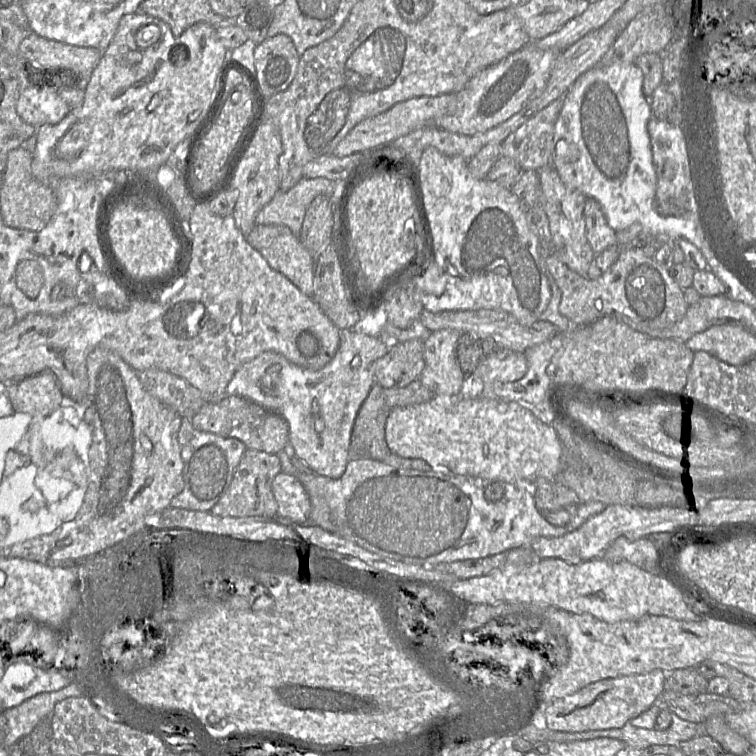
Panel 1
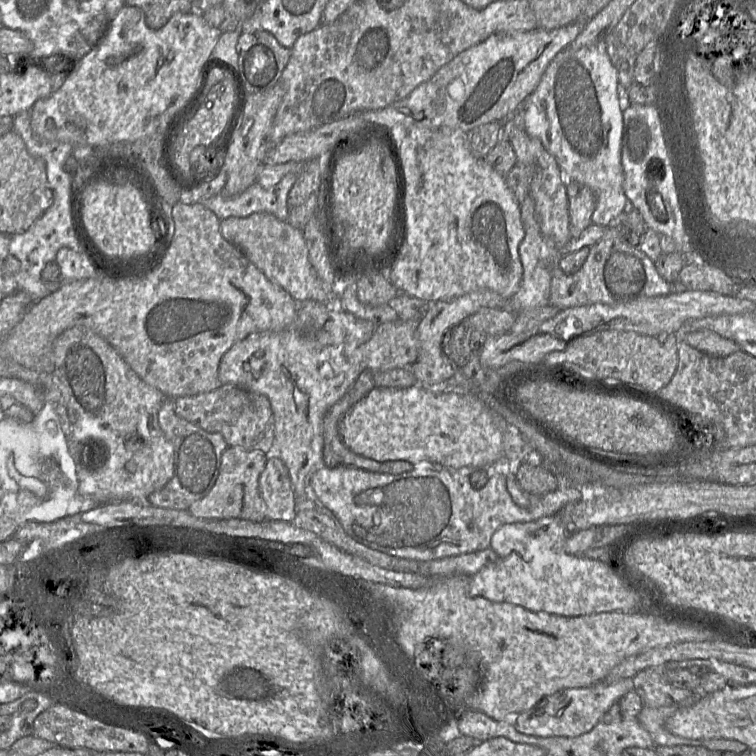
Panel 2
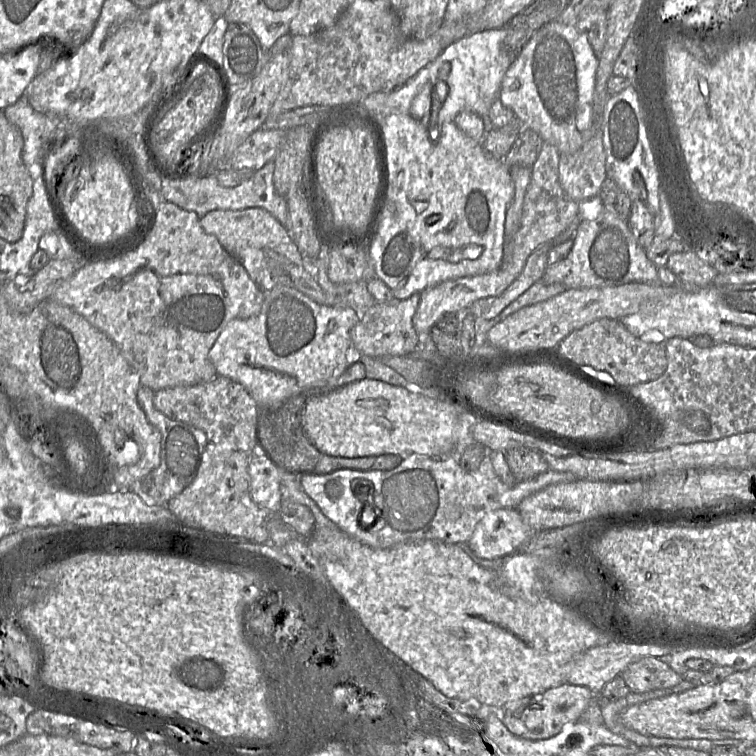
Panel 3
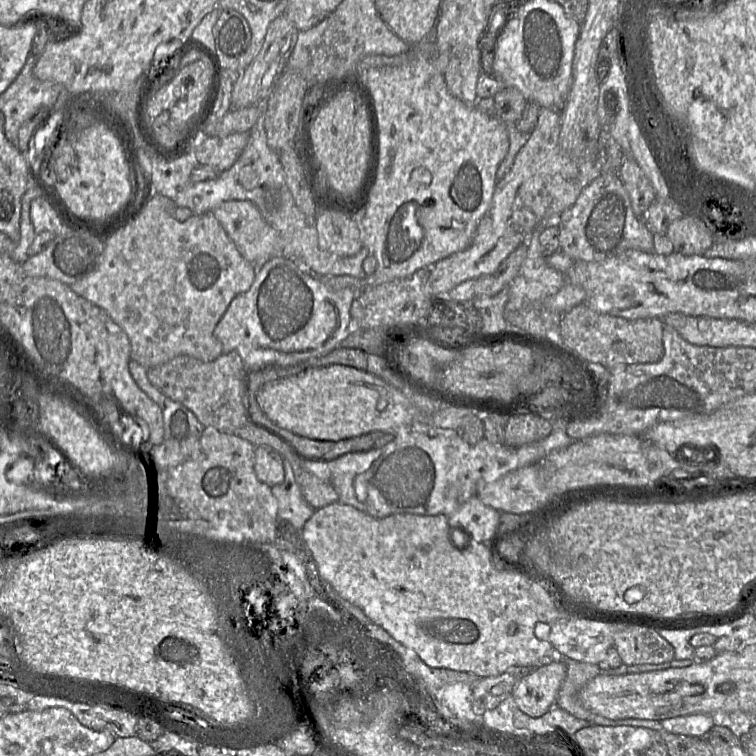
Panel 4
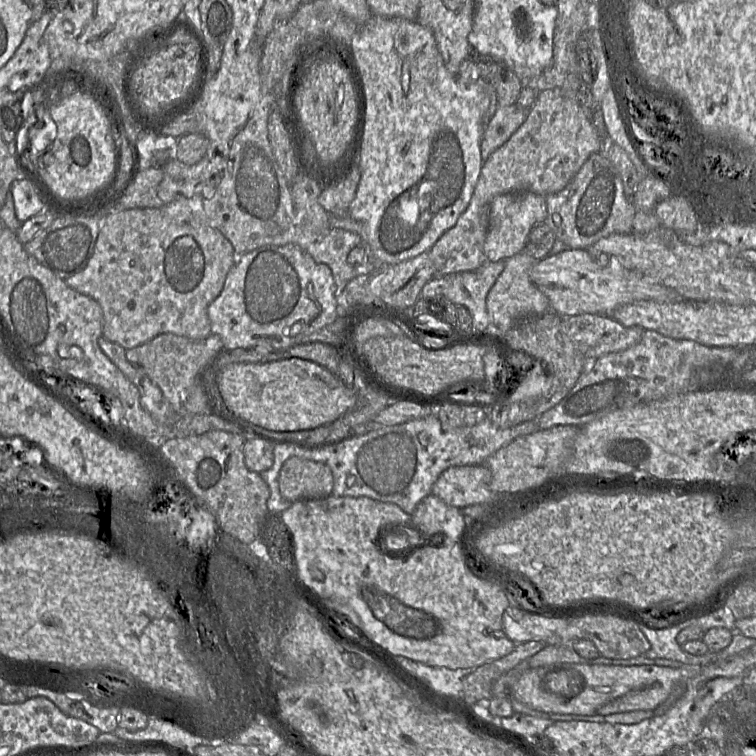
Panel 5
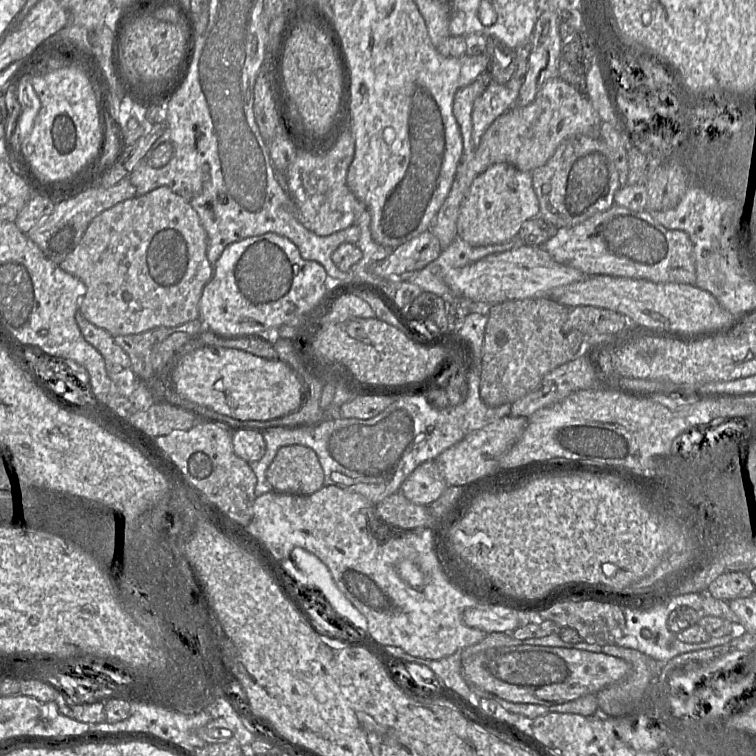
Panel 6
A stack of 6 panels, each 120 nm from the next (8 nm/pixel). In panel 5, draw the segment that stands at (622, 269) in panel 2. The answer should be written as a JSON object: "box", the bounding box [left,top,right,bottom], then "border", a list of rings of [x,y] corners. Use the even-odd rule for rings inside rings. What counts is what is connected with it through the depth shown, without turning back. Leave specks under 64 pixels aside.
{"box":[545,152,634,250],"border":[[[601,152],[593,153],[561,191],[545,196],[548,225],[569,249],[586,250],[612,234],[633,233],[634,205],[624,193],[621,177]]]}

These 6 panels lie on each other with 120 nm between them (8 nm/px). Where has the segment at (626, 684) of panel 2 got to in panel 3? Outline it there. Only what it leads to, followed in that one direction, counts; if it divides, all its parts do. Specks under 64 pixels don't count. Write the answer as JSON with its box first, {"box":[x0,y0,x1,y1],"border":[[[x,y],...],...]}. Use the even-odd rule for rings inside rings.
{"box":[502,682,594,740],"border":[[[566,682],[542,693],[507,702],[502,707],[504,724],[516,736],[529,740],[548,739],[557,735],[566,723],[578,720],[594,696],[588,687]]]}

